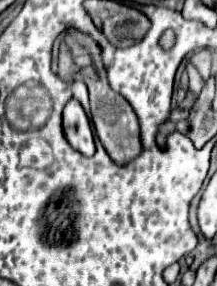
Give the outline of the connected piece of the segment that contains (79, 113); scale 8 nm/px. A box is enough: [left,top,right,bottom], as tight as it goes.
[62,99,96,157]

